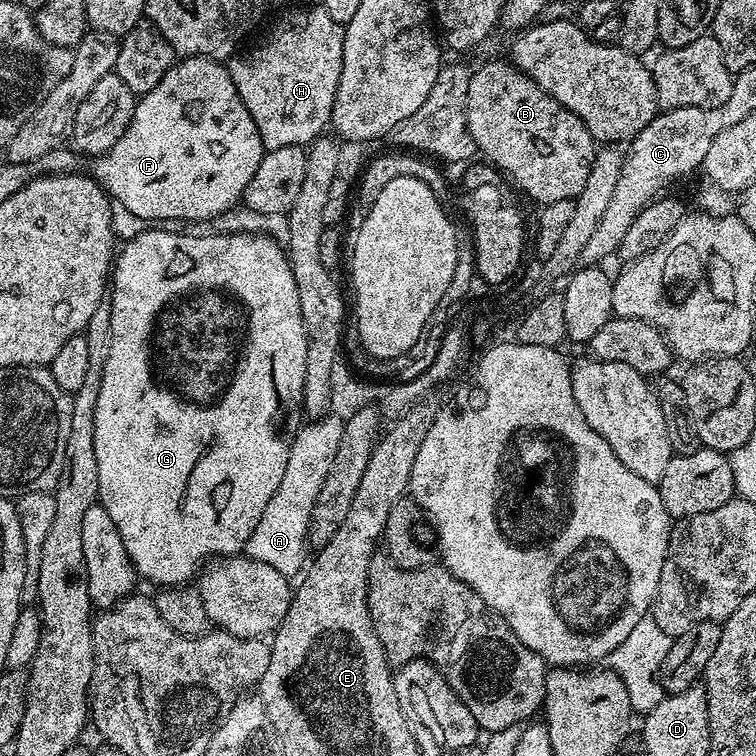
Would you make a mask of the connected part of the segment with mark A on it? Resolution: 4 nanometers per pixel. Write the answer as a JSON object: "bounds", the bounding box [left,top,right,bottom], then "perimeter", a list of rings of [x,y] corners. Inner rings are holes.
{"bounds":[242,414,344,578],"perimeter":[[[332,414],[309,419],[312,421],[302,425],[297,430],[296,437],[291,437],[282,482],[278,482],[274,498],[266,502],[266,511],[262,513],[262,518],[258,518],[254,534],[250,534],[242,549],[243,555],[272,566],[289,578],[295,577],[305,567],[304,548],[308,544],[308,527],[312,521],[312,511],[318,502],[318,490],[322,490],[322,482],[326,482],[326,474],[330,474],[330,466],[334,466],[338,442],[342,442],[344,420],[328,415]]]}

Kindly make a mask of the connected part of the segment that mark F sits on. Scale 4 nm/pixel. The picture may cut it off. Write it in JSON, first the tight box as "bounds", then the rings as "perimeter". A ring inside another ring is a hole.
{"bounds":[90,56,265,222],"perimeter":[[[186,56],[177,59],[172,68],[166,70],[162,82],[158,82],[158,86],[154,86],[154,90],[143,93],[137,99],[134,118],[130,122],[130,126],[126,126],[126,134],[122,134],[122,138],[118,138],[118,142],[114,142],[114,146],[109,152],[95,157],[91,161],[92,169],[90,169],[90,172],[96,183],[108,193],[109,197],[119,207],[121,204],[140,220],[152,220],[148,222],[212,220],[215,216],[221,215],[220,217],[223,217],[243,201],[243,192],[246,190],[246,186],[250,184],[250,178],[253,178],[254,172],[258,169],[265,153],[264,143],[258,134],[258,126],[254,126],[254,118],[250,118],[250,110],[246,110],[242,98],[238,98],[238,90],[234,90],[234,82],[230,78],[227,67],[218,60],[202,58],[201,56]]]}

